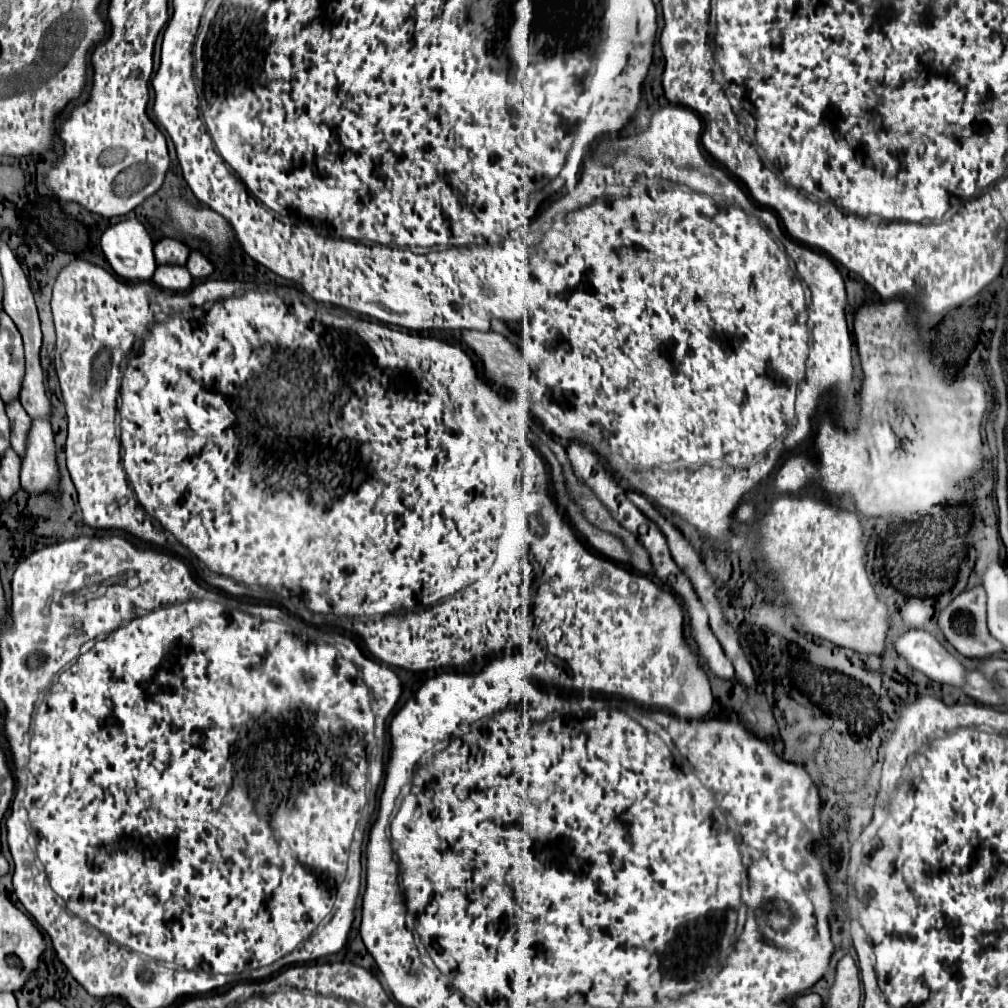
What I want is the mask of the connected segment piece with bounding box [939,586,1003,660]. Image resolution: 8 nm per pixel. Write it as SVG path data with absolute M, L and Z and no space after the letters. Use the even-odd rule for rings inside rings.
M975 586L971 590L961 592L945 610L939 614L939 626L949 640L949 644L955 646L955 650L967 658L989 658L997 652L1003 652L1003 646L999 640L995 640L987 630L987 614L985 614L985 590L981 586Z

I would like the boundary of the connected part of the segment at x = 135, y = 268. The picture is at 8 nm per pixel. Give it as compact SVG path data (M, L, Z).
M135 218L109 226L101 236L101 248L111 268L125 280L151 280L157 268L153 238L145 224Z

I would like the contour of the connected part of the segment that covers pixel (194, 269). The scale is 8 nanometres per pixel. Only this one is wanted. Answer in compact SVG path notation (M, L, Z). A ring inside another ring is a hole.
M193 250L191 256L189 256L189 260L187 260L187 270L191 272L193 278L201 280L201 278L207 278L213 272L213 264L199 250Z

